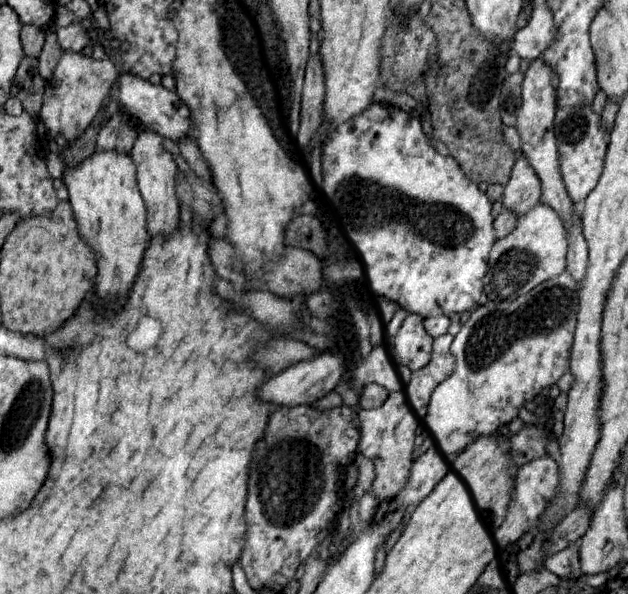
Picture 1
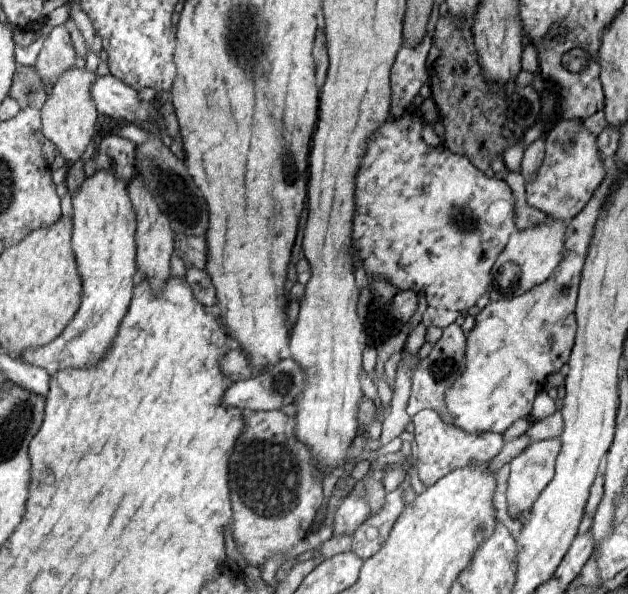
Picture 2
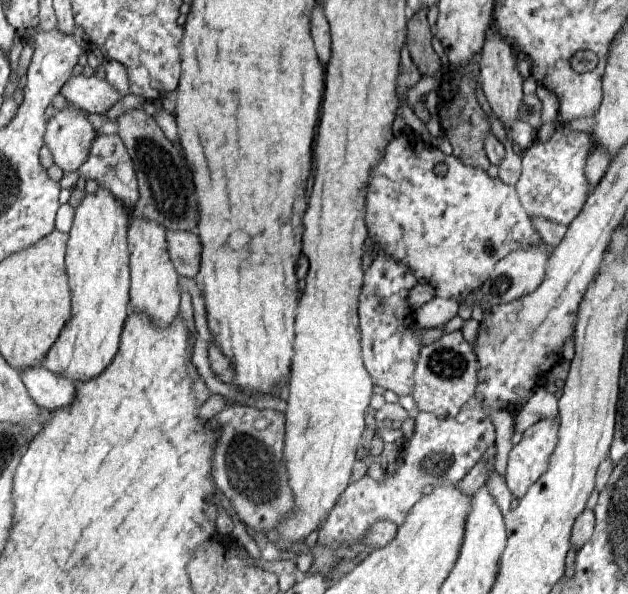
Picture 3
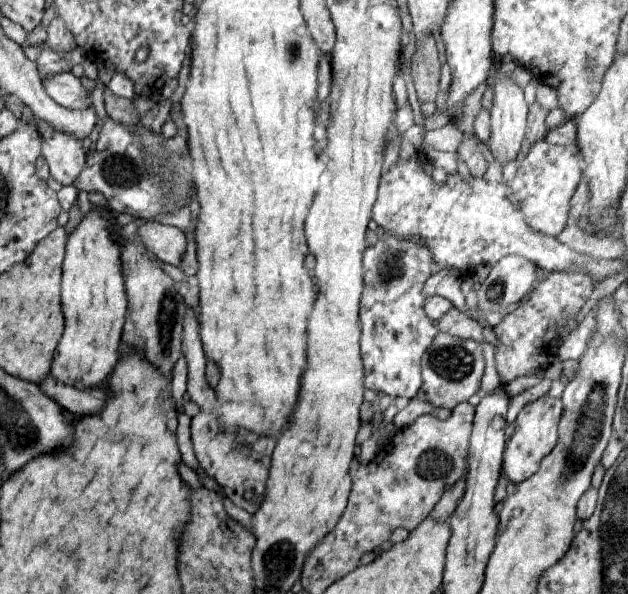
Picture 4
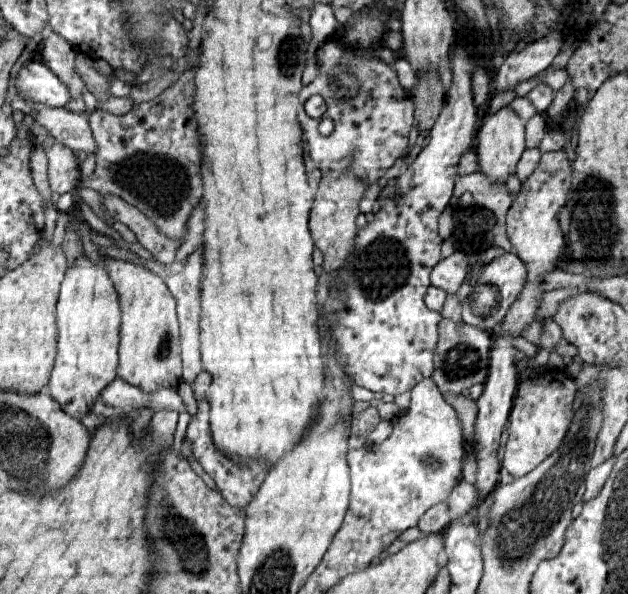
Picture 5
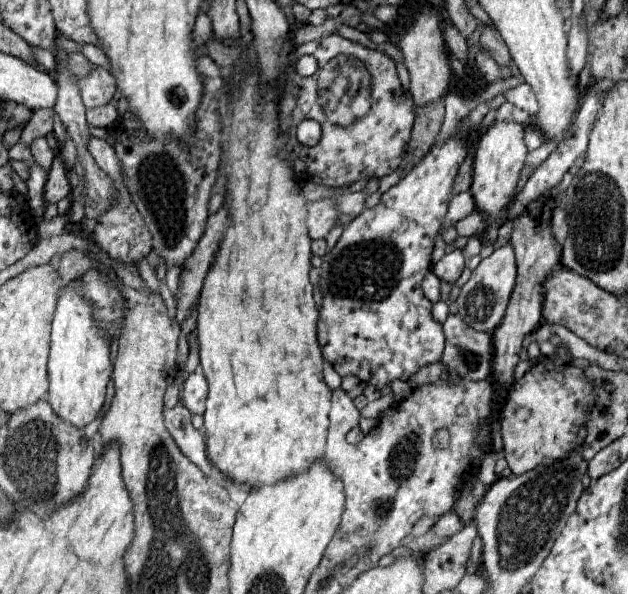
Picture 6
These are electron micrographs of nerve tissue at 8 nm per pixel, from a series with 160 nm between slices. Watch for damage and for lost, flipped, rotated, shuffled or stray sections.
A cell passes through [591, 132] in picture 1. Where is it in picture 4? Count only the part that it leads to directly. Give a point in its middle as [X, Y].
[548, 175]

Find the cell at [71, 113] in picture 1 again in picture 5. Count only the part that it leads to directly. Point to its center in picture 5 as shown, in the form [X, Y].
[64, 172]

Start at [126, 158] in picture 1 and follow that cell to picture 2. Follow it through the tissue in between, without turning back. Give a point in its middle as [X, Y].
[104, 219]

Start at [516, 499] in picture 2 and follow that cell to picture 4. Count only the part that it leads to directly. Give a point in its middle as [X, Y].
[536, 434]

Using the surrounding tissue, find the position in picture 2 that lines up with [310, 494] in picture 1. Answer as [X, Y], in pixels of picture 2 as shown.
[302, 498]

